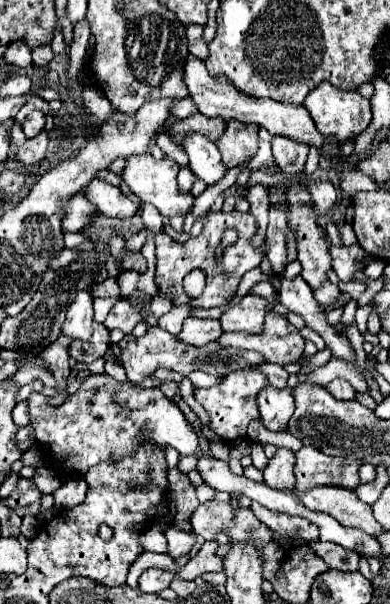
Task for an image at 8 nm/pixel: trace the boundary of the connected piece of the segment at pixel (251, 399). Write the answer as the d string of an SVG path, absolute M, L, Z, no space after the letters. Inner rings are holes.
M239 370L233 372L229 376L223 378L223 382L219 386L213 388L197 388L195 390L195 400L209 412L211 416L211 430L227 444L247 438L247 426L251 420L259 418L259 410L257 410L257 394L259 390L267 388L267 376L261 370Z

